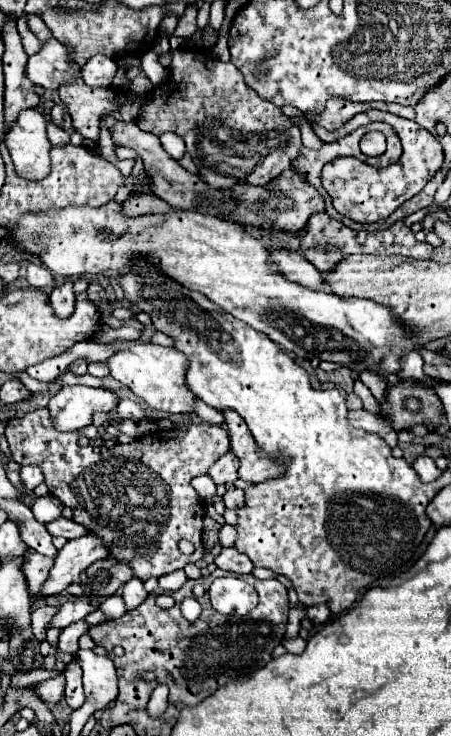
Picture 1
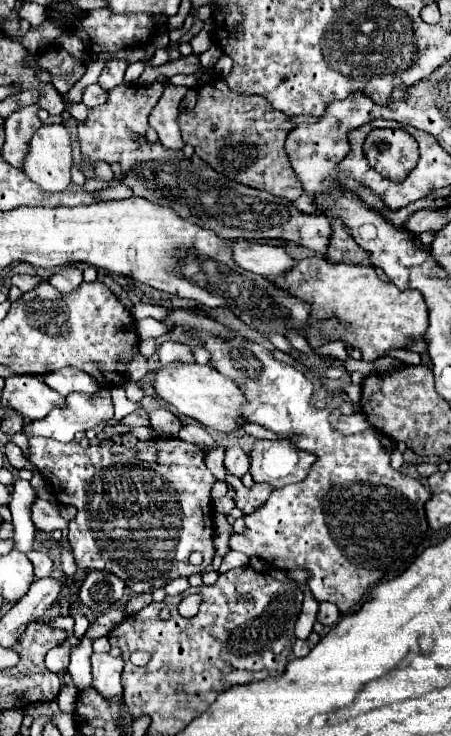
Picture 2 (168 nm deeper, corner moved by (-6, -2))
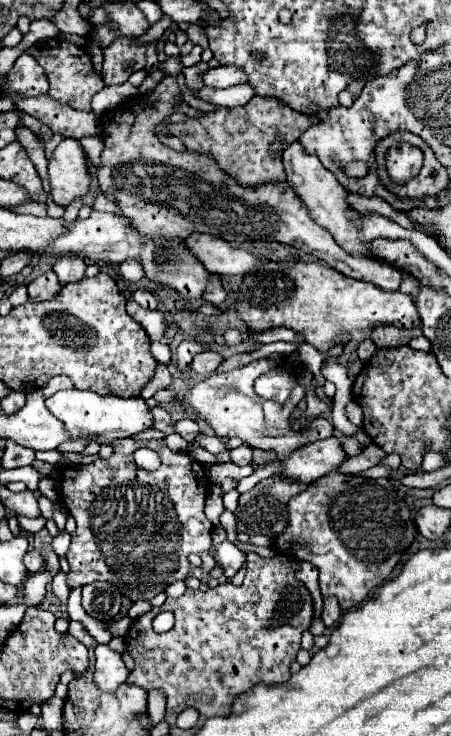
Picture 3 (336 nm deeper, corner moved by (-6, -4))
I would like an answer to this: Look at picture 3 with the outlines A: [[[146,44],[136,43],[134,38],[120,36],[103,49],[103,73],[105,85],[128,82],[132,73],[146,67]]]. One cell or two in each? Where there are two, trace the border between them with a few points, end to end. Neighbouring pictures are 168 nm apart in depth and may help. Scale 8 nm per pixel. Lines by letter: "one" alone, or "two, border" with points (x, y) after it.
A: one

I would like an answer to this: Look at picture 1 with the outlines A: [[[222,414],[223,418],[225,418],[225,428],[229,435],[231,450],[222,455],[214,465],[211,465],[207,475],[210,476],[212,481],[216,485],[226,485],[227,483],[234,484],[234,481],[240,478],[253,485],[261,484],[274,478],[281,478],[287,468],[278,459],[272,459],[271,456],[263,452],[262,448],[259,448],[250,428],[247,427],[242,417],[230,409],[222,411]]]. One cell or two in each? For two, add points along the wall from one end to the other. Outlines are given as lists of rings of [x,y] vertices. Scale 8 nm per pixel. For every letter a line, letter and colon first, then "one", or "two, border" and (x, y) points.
A: two, border (231, 450), (239, 461), (237, 470), (239, 477)

